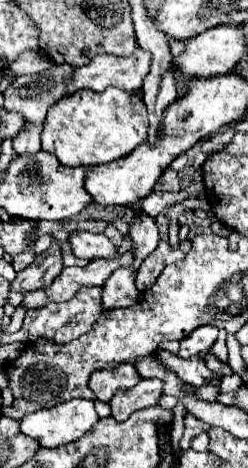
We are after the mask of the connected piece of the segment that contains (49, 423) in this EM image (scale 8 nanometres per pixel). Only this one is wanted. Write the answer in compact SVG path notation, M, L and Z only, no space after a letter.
M73 399L73 401L67 401L67 403L57 403L49 409L39 409L31 415L25 415L21 419L21 431L23 435L27 437L33 437L39 441L41 447L59 447L59 445L67 445L67 443L73 443L75 439L83 437L89 429L93 429L93 425L99 421L97 413L95 413L95 407L93 407L93 401L89 399Z

